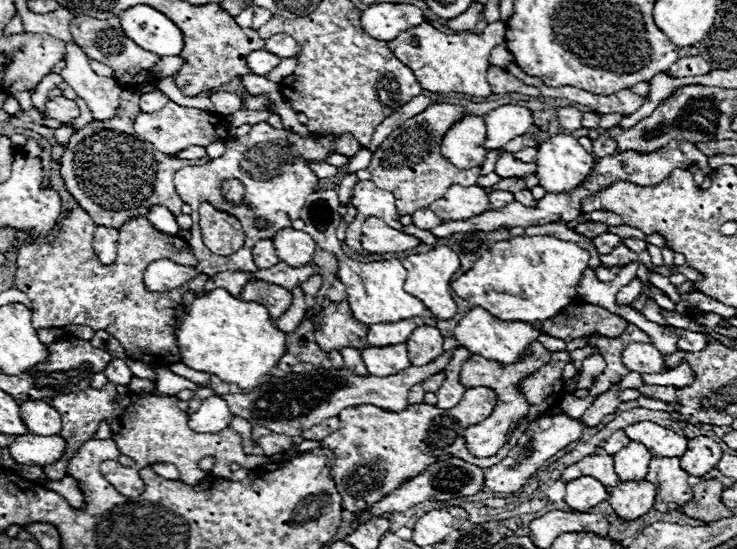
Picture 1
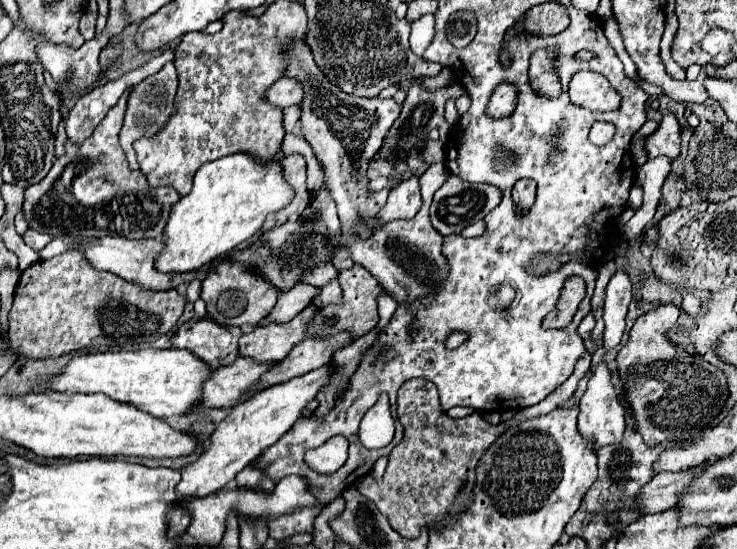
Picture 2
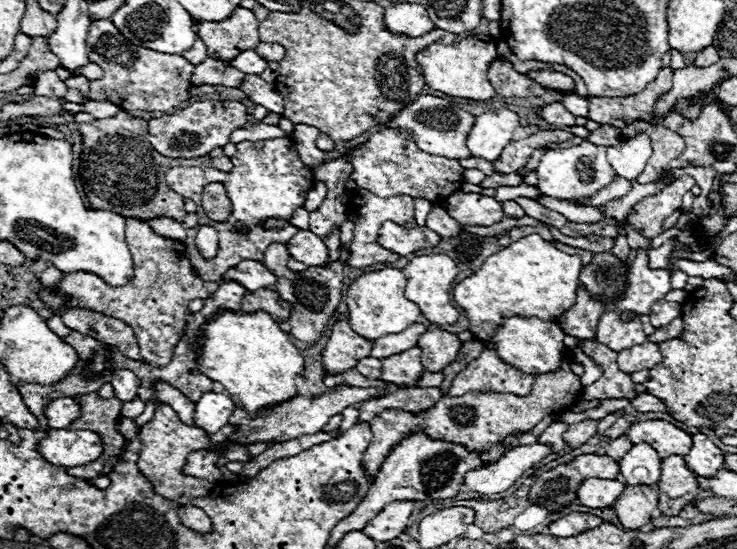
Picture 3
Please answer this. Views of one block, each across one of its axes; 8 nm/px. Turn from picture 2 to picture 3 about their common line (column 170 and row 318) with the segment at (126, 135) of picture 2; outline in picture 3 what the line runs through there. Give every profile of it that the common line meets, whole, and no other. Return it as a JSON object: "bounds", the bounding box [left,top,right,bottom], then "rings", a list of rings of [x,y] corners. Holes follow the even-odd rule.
{"bounds":[62,310,142,362],"rings":[[[68,310],[62,316],[64,324],[80,334],[92,336],[94,340],[100,340],[104,344],[112,344],[116,346],[126,358],[130,360],[138,360],[142,362],[142,356],[138,352],[138,344],[134,338],[134,332],[116,318],[110,316],[96,316],[96,312],[88,312],[88,310]]]}

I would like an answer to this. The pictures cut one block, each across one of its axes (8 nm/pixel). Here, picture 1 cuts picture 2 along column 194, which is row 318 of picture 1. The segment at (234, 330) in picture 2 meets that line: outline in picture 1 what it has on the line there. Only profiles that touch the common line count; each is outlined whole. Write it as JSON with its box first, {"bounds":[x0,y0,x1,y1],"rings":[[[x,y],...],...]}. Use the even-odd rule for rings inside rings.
{"bounds":[316,300,368,350],"rings":[[[348,300],[332,302],[322,308],[316,322],[316,344],[324,350],[340,350],[346,346],[364,348],[368,326],[354,318]]]}

